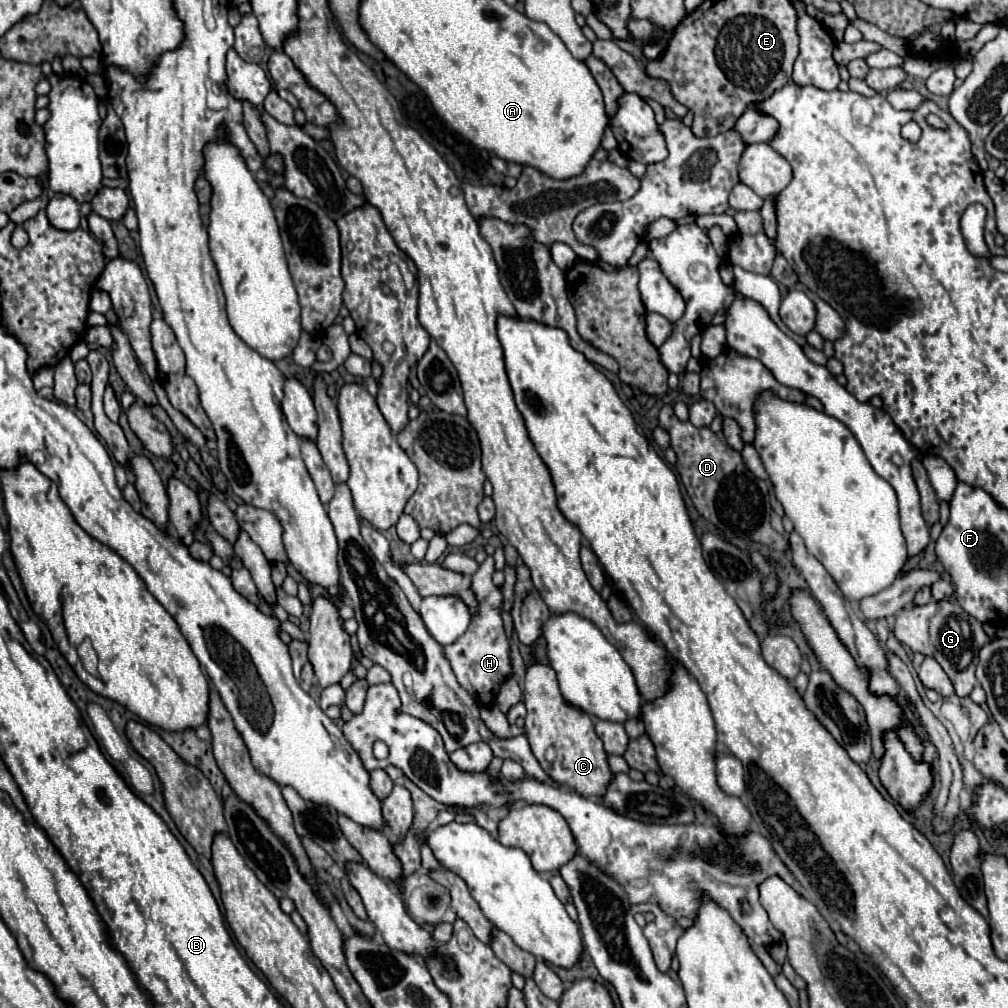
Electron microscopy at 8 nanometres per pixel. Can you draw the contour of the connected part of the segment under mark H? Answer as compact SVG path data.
M486 557L480 569L472 575L472 589L478 597L478 617L474 617L468 631L454 643L444 647L444 655L448 657L452 671L456 673L458 683L482 705L494 703L500 683L510 675L510 643L504 635L500 605L502 605L502 591L492 583L494 573L494 557Z

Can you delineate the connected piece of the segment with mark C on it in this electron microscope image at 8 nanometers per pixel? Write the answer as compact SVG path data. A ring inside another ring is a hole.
M532 665L526 671L526 685L524 685L524 705L528 709L526 715L526 737L530 749L538 763L542 765L544 773L558 785L564 785L582 797L604 797L606 789L614 777L608 765L608 753L602 747L602 741L594 733L594 723L582 709L564 701L556 673L550 665ZM548 747L556 747L556 761L548 763L544 759L544 751Z

